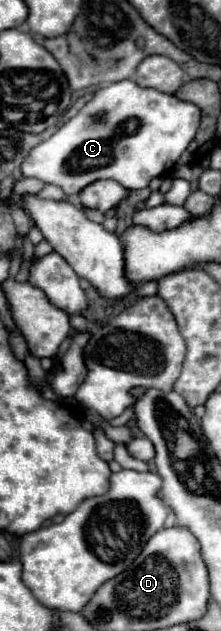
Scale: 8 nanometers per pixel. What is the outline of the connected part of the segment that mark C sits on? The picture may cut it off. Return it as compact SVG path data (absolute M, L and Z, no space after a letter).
M133 80L113 82L99 88L69 122L65 122L49 140L35 146L23 160L21 170L27 178L37 178L45 184L59 186L65 192L65 198L77 196L85 186L97 180L115 180L129 190L147 188L155 176L167 176L173 172L179 156L195 138L199 122L201 110L191 102L183 102L177 96L159 92L155 88L143 88Z

